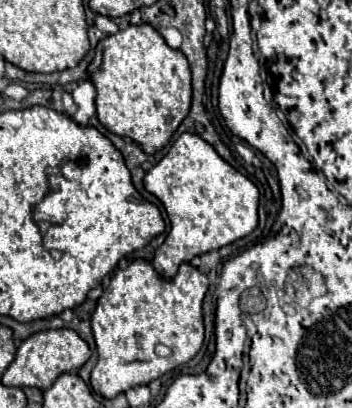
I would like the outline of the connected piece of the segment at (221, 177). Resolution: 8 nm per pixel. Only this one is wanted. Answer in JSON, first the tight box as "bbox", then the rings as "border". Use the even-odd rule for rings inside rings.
{"bbox":[143,134,257,278],"border":[[[181,134],[165,158],[143,178],[145,190],[161,200],[171,222],[167,240],[155,250],[153,268],[163,278],[173,278],[179,264],[209,250],[227,246],[257,226],[257,186],[229,166],[205,140],[195,134]]]}

